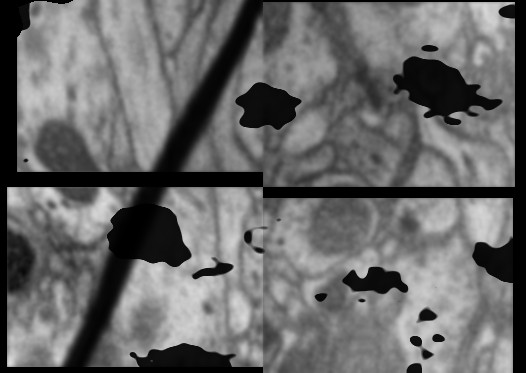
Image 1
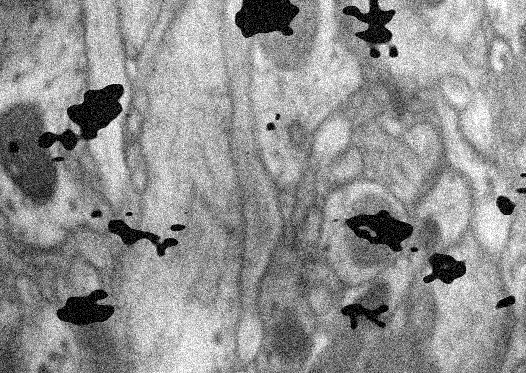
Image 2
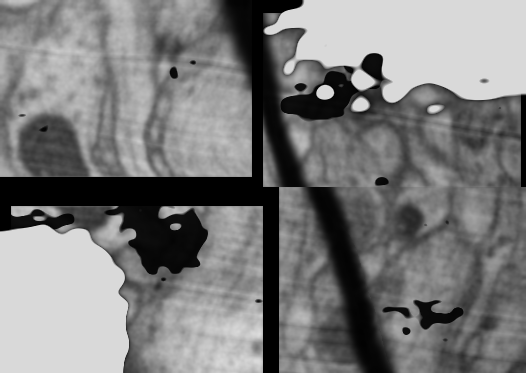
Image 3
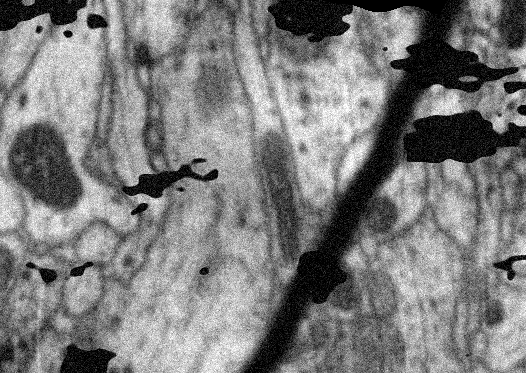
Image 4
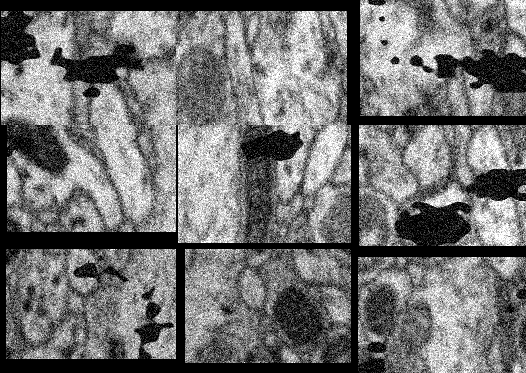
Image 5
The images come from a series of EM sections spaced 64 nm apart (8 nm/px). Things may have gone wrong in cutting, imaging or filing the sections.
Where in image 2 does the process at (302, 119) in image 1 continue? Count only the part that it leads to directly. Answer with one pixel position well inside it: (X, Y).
(331, 140)

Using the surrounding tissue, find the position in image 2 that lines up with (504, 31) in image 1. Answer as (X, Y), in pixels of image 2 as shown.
(521, 29)

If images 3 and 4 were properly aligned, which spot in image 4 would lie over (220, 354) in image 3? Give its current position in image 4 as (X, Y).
(193, 340)

